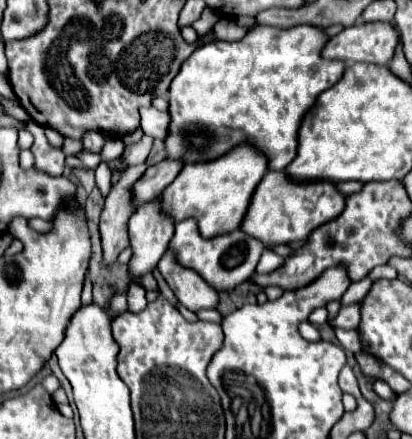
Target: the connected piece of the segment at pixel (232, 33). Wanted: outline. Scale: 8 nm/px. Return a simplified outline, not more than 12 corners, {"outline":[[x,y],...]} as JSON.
{"outline":[[219,20],[213,32],[219,40],[241,40],[245,28]]}

